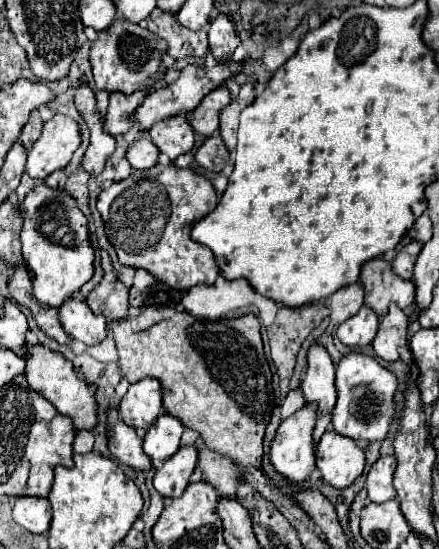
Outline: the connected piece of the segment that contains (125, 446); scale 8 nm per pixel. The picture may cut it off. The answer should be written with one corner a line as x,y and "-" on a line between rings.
111,408
107,410
109,416
109,426
107,426
107,434
113,446
109,446
111,454
121,462
127,464
135,470
145,470
151,466
151,458
143,452
143,438
137,436
135,428
127,426
125,422
121,422
117,418
117,410

